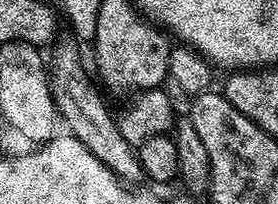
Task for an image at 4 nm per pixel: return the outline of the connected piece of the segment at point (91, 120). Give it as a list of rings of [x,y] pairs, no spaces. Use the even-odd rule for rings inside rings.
[[[60,37],[50,47],[48,63],[48,82],[51,85],[51,97],[55,102],[56,113],[67,124],[66,129],[72,137],[75,137],[91,152],[93,156],[101,160],[109,169],[128,185],[138,185],[144,181],[145,175],[141,168],[138,153],[135,148],[128,144],[110,110],[96,88],[87,78],[83,68],[83,58],[79,55],[80,43],[74,37]]]

